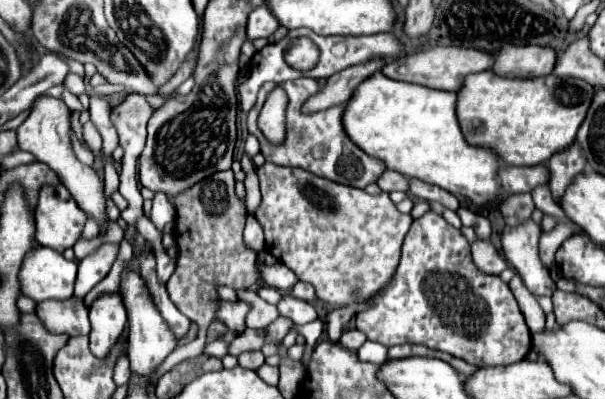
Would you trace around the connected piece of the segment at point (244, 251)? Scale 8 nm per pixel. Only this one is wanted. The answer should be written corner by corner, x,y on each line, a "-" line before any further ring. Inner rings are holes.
214,173
194,187
180,193
176,199
176,243
178,261
176,271
166,283
170,299
176,307
199,327
196,340
176,347
151,375
151,383
171,370
178,363
194,358
203,352
206,344
208,325
216,319
218,311
218,287
226,285
234,291
250,289
258,283
256,277
256,253
246,247
242,239
246,223
246,205
234,191
234,173

